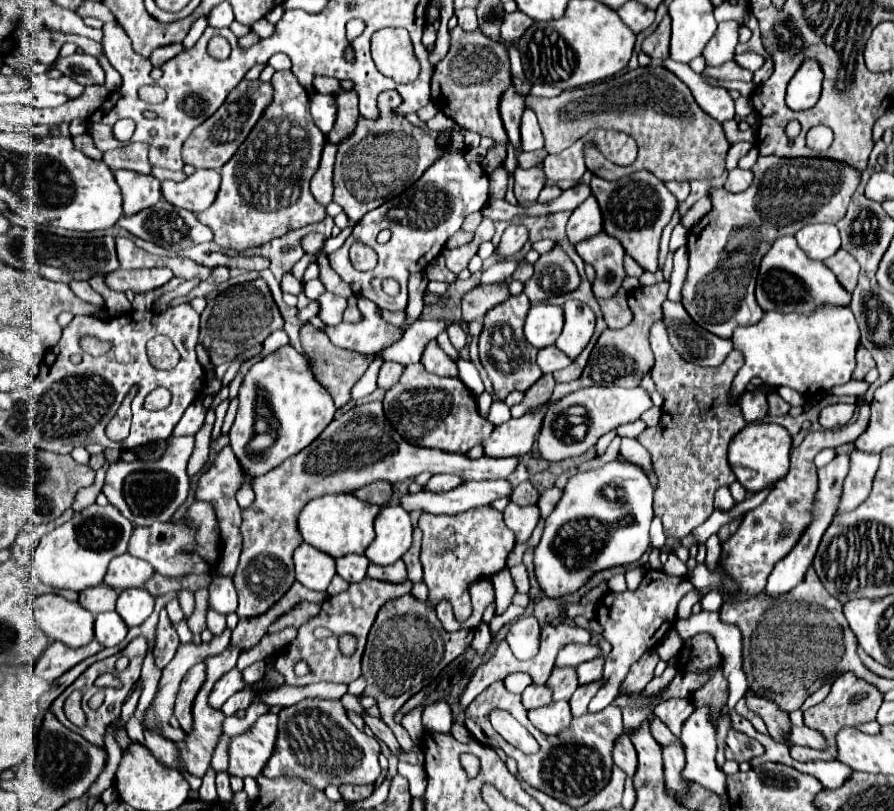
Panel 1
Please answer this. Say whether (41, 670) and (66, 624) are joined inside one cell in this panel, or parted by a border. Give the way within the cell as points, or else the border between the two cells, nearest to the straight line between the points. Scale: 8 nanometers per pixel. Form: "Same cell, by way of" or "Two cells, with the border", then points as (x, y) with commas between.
Two cells, with the border (48, 646), (50, 646), (52, 642), (63, 642), (64, 644), (66, 644), (66, 646), (76, 649), (86, 646), (86, 644), (93, 642), (95, 639)

